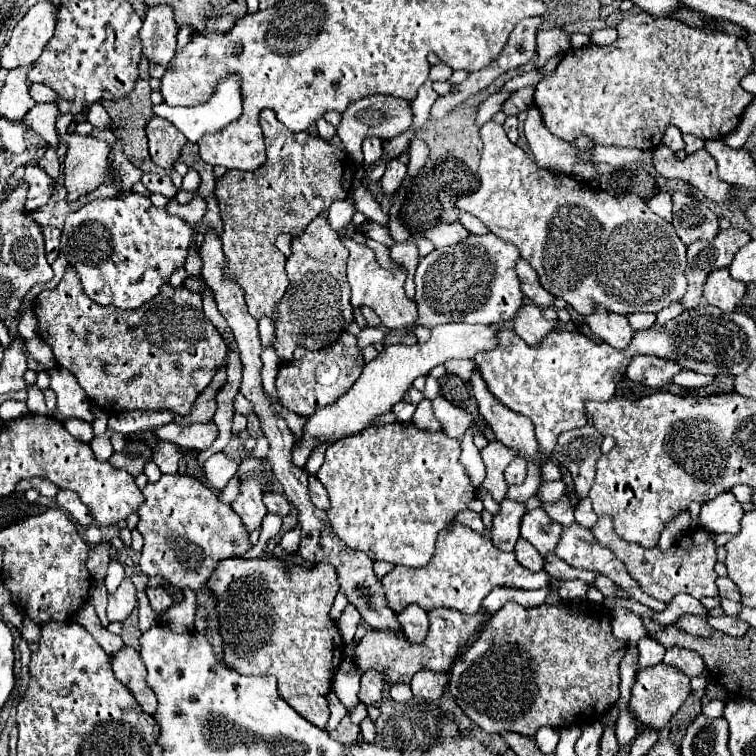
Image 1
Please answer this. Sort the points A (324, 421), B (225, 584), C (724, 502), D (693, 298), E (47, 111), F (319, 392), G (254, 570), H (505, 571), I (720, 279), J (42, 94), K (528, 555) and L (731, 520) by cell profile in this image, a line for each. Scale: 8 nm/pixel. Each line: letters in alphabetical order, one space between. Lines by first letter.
A
B G
C L
D
E
F
H
I
J
K

